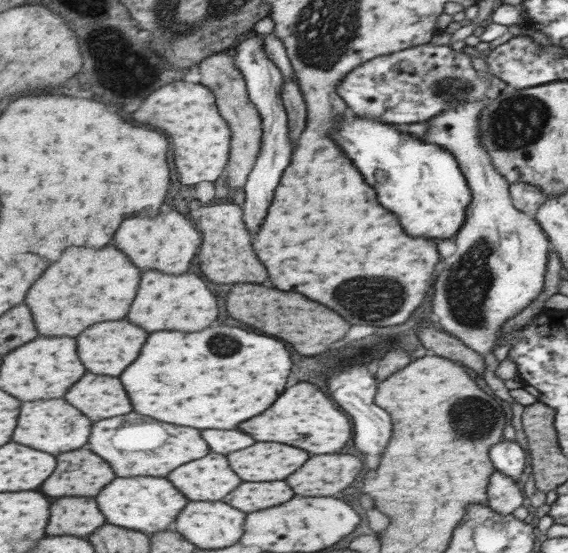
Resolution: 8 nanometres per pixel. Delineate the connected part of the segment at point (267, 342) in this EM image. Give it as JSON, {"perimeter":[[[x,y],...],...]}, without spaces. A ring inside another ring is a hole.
{"perimeter":[[[220,325],[198,333],[152,333],[142,347],[142,357],[122,373],[122,381],[134,397],[136,413],[194,429],[234,429],[278,399],[290,369],[292,357],[282,341]],[[220,341],[232,341],[234,349],[224,349],[228,345]]]}

